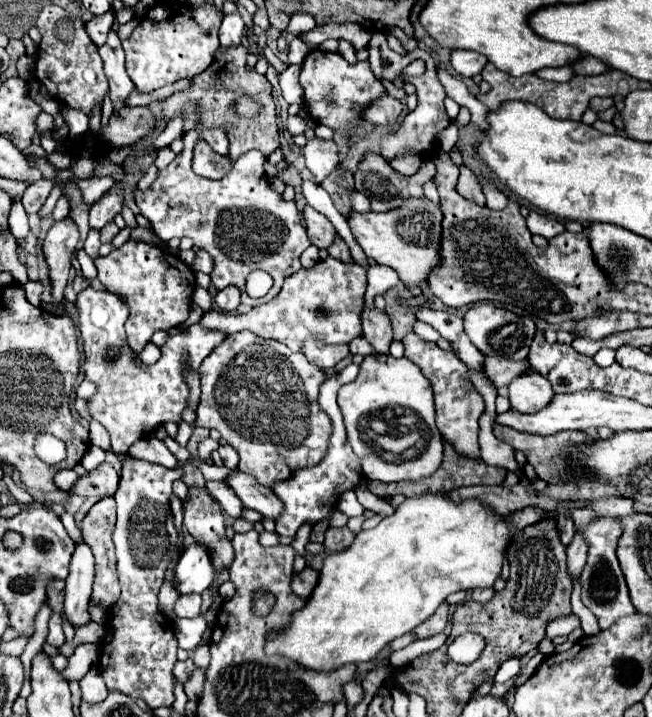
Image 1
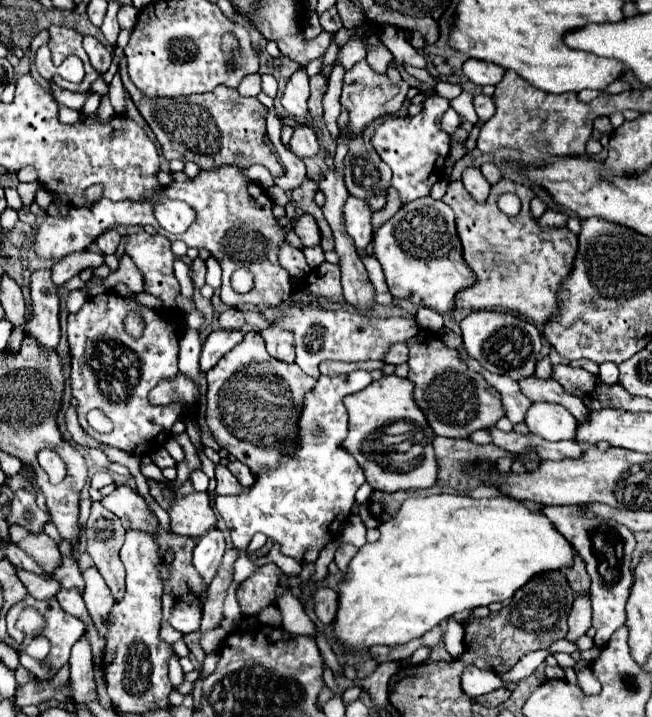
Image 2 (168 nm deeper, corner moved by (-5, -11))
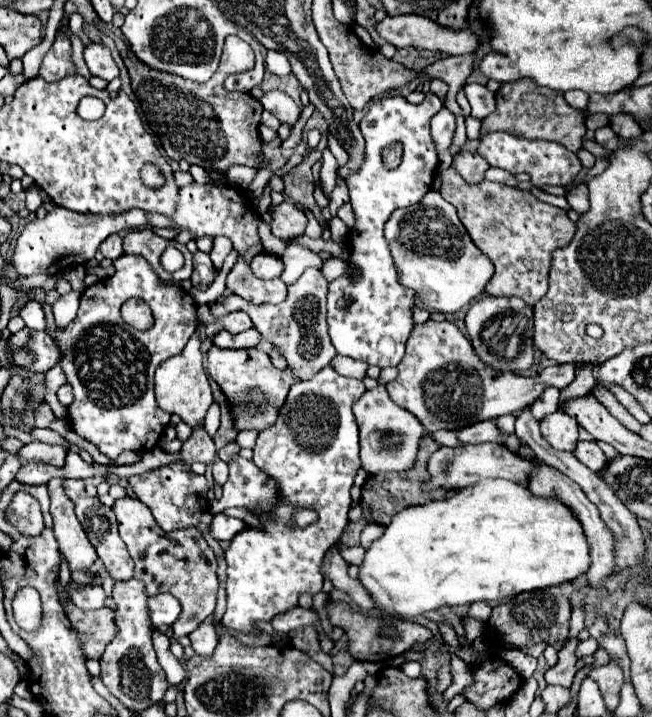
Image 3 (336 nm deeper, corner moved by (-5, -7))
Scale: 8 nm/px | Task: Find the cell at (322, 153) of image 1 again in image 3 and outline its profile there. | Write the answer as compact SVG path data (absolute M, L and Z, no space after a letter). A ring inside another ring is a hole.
M280 90L266 92L266 94L260 98L260 102L262 102L262 106L264 106L266 110L270 110L282 124L288 124L290 128L296 126L300 114L302 114L300 106L298 106L290 96L286 96L286 94L280 92Z

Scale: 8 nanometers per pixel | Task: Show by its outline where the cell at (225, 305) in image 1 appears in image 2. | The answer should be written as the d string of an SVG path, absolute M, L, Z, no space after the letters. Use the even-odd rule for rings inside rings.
M230 308L230 310L220 314L218 324L224 330L240 330L244 326L244 314L240 310L236 310L236 308Z

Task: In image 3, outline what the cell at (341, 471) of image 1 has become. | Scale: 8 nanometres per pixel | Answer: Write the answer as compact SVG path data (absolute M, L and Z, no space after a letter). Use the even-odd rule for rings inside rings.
M332 366L322 368L314 378L296 382L290 388L288 400L274 424L274 428L268 428L266 432L258 434L256 446L254 446L254 464L276 482L278 486L278 504L272 508L270 516L262 508L250 510L252 516L256 516L262 524L262 528L246 526L242 532L238 532L230 546L226 548L226 564L228 564L228 582L226 582L226 594L228 594L228 608L222 616L224 626L240 632L260 632L256 628L256 622L264 620L270 622L276 614L292 608L298 604L298 596L302 592L316 594L322 588L322 560L326 550L332 544L338 544L340 534L344 532L348 524L348 510L350 510L350 490L354 486L356 472L360 468L358 458L358 426L352 414L352 404L358 400L358 396L364 392L364 382L356 378L346 378L334 372ZM298 510L314 510L318 514L318 520L300 528L294 524L294 514Z

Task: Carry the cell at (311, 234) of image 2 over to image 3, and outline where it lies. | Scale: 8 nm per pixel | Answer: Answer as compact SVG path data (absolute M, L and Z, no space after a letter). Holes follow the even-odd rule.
M282 202L278 206L272 206L270 216L272 216L272 234L282 240L304 234L308 224L304 210L300 210L292 202Z

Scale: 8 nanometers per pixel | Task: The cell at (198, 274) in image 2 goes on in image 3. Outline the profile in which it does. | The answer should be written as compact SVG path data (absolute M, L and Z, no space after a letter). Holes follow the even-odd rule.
M196 252L194 254L194 272L192 272L192 284L198 288L198 290L206 290L212 280L216 278L216 272L214 272L214 266L212 266L212 260L206 252Z

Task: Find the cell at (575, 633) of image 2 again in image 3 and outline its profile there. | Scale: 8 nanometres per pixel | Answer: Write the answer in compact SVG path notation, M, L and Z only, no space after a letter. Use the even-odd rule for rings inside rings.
M568 638L564 648L558 652L558 662L556 666L548 668L544 674L544 680L548 684L558 684L558 686L566 686L570 688L574 674L576 674L576 648L578 648L580 640L578 638Z

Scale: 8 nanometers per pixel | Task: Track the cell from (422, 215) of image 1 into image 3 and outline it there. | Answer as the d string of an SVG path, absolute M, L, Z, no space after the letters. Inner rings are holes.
M430 190L418 204L394 210L390 220L384 224L384 238L390 244L390 254L398 270L400 284L414 290L422 304L434 312L458 312L472 298L482 294L484 286L494 274L492 262L474 246L470 236L466 232L460 236L460 226L462 222L456 216L456 208L450 202L442 200L438 190Z

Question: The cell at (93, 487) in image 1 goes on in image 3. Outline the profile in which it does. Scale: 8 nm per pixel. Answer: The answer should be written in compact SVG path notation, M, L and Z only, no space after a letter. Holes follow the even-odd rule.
M124 496L114 502L114 514L118 518L120 536L128 546L128 552L134 560L134 578L146 584L148 596L156 596L160 592L168 592L176 596L182 604L180 618L172 624L172 642L180 636L196 630L206 616L216 610L216 594L218 594L218 576L216 576L216 556L212 548L206 544L204 536L198 528L182 528L174 532L164 532L158 528L150 508L142 504L138 498Z

